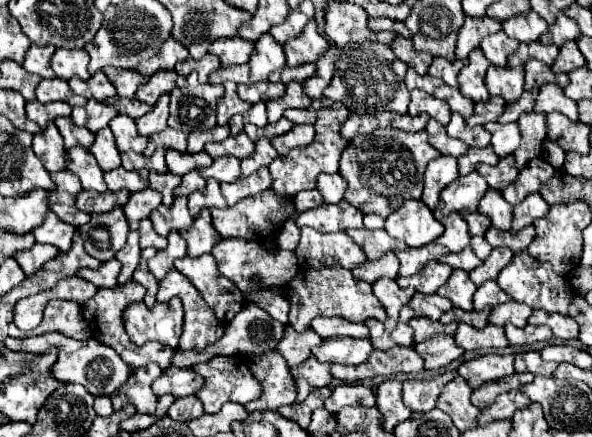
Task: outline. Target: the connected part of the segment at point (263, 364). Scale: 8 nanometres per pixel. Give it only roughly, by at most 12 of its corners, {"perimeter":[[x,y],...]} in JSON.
{"perimeter":[[278,352],[248,366],[262,396],[246,412],[278,410],[296,400],[296,386]]}

